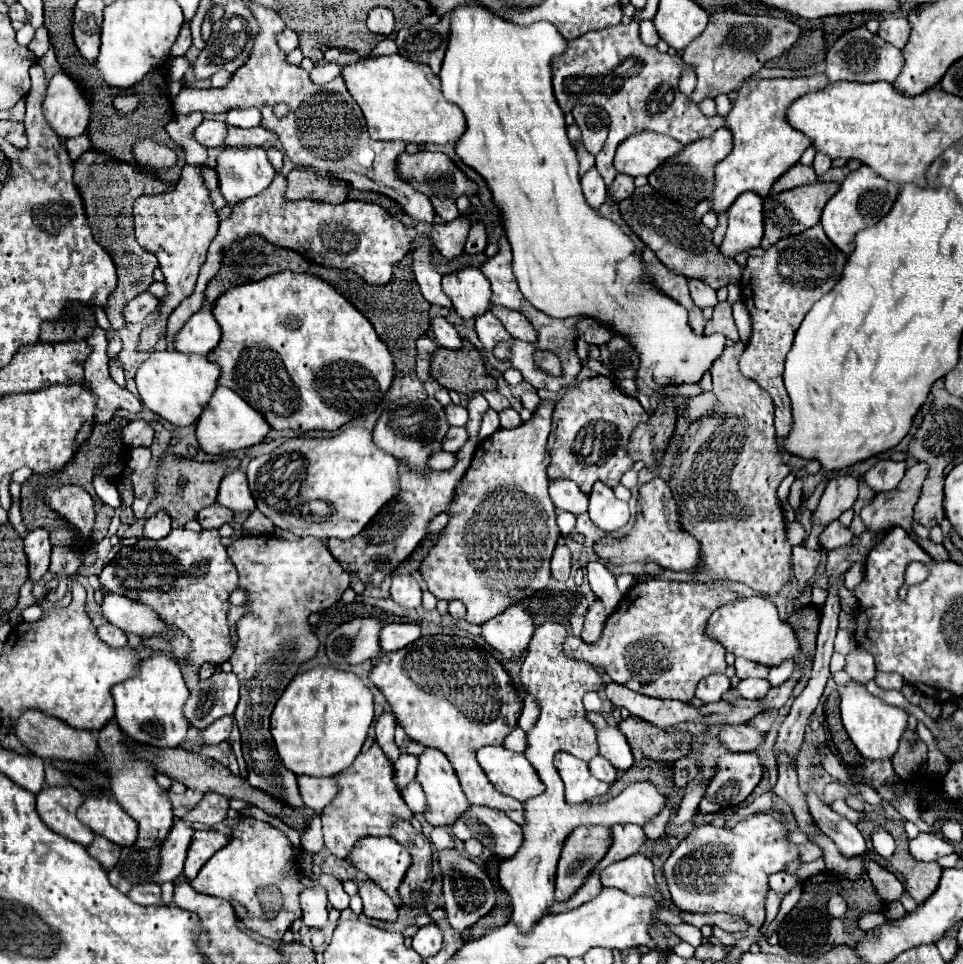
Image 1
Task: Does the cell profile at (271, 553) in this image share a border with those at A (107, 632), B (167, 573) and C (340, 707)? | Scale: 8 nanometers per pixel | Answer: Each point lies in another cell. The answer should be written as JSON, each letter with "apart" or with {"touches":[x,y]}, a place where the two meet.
{"A":"apart","B":{"touches":[234,566]},"C":{"touches":[271,732]}}

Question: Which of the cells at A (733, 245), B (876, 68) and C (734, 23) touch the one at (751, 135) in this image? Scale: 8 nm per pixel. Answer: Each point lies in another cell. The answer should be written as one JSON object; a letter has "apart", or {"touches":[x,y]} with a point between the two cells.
{"A":{"touches":[742,193]},"B":{"touches":[827,76]},"C":{"touches":[743,82]}}

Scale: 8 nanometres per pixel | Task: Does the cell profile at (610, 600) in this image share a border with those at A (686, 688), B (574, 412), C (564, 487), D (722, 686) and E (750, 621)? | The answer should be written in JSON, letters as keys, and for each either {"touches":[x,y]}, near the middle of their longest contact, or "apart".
{"A":{"touches":[617,604]},"B":"apart","C":"apart","D":"apart","E":"apart"}

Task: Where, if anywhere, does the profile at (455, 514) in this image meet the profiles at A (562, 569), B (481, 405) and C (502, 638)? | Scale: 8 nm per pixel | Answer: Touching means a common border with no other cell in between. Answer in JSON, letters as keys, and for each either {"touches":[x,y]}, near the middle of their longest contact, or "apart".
{"A":{"touches":[550,561]},"B":{"touches":[461,477]},"C":{"touches":[501,612]}}

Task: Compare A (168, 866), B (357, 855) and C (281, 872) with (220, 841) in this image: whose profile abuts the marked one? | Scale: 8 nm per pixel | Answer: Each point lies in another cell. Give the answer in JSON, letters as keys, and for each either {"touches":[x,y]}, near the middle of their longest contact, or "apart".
{"A":{"touches":[187,851]},"B":"apart","C":{"touches":[209,859]}}

